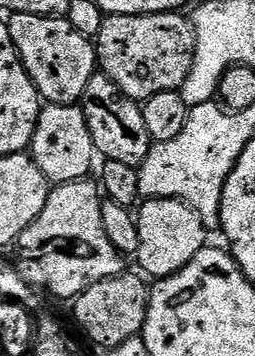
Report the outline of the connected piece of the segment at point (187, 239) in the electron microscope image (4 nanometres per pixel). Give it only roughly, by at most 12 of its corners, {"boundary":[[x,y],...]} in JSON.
{"boundary":[[176,198],[138,207],[138,269],[176,274],[208,245],[201,216]]}

